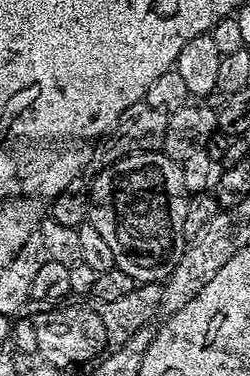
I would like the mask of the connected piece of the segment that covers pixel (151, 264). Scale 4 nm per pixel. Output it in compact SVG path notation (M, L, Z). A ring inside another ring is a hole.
M142 150L139 152L128 152L117 162L109 164L105 170L100 170L96 174L96 179L91 179L90 189L88 191L88 216L87 221L94 228L98 228L98 233L106 239L106 244L110 247L110 252L114 252L114 260L116 261L116 269L126 272L126 276L132 278L133 283L143 284L146 282L163 283L174 272L174 268L178 264L178 260L184 254L186 249L186 239L182 232L182 220L186 220L186 204L189 200L189 192L184 186L184 177L180 171L181 163L175 157L169 156L163 152L155 150Z

